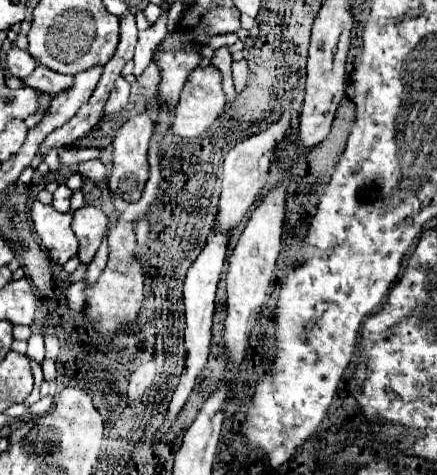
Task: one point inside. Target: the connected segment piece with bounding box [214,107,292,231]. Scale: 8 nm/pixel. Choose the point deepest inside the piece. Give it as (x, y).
(246, 167)

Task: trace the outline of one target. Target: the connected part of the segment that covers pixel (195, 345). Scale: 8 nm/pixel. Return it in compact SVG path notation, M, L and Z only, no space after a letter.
M210 231L208 241L202 249L202 253L198 255L198 259L192 263L192 267L186 273L184 279L184 307L186 307L186 331L184 331L184 345L186 345L186 367L184 373L180 377L180 383L172 395L172 401L168 405L168 415L166 421L160 427L160 433L166 433L172 425L172 421L178 417L180 409L184 407L192 387L194 387L194 379L198 377L198 373L204 369L206 359L208 359L208 349L210 349L210 339L212 339L212 315L214 315L214 295L216 295L216 285L220 281L220 273L222 273L222 265L226 259L226 251L228 251L228 239L230 235L220 235L220 231Z

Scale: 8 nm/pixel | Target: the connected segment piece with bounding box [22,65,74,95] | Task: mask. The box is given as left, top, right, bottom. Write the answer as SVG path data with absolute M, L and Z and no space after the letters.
M38 65L34 69L32 75L28 75L26 79L22 79L28 87L34 87L38 91L50 93L50 95L58 95L60 91L66 91L72 83L74 83L74 75L60 75L44 65Z

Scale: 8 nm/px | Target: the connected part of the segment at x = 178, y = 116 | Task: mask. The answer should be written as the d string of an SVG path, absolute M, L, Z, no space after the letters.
M198 67L188 75L188 81L184 83L180 101L174 111L174 121L172 121L172 131L180 137L198 137L204 129L208 129L218 115L222 113L222 105L226 105L226 95L222 91L222 75L216 67Z

